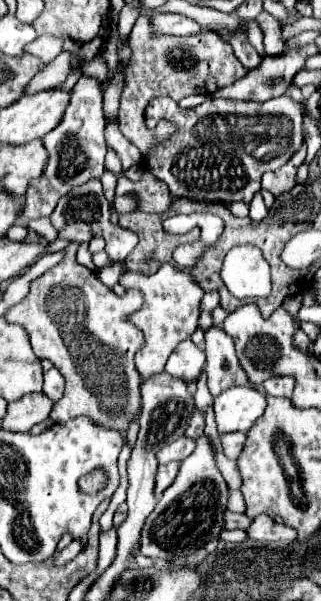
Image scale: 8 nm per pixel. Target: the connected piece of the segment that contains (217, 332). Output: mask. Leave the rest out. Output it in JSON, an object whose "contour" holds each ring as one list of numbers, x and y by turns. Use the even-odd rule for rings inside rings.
{"contour":[[210,327,206,331,206,375,212,395,218,395,232,385,258,389,258,385,248,381,244,369,240,369,232,337,228,337,220,327]]}

